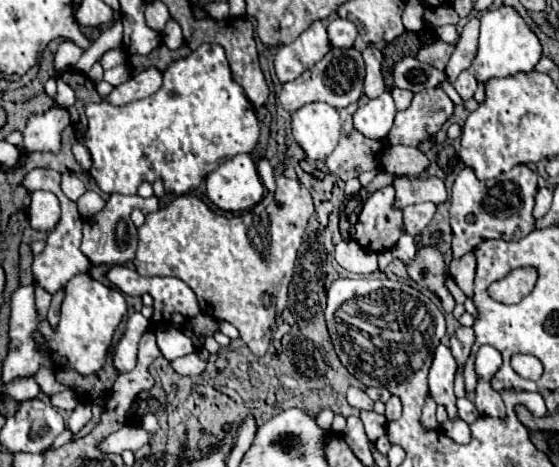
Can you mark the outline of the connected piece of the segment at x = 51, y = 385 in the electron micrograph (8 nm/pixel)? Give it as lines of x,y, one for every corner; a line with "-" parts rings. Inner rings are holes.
39,367
37,373
33,375
33,379
39,383
41,391
45,395
53,395
57,391
63,391
63,389
69,389
69,387
63,387
55,381
55,373
53,373
53,367

